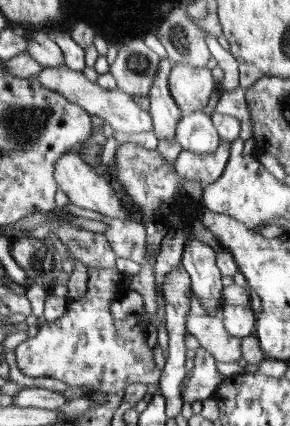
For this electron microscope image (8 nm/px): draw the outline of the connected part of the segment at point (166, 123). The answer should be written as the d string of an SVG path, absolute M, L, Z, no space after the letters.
M165 58L160 61L159 65L159 71L148 94L150 98L149 113L152 117L153 131L157 138L174 141L178 121L184 113L172 98L169 89L169 74L173 67L172 61Z

